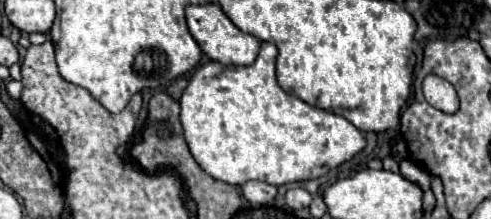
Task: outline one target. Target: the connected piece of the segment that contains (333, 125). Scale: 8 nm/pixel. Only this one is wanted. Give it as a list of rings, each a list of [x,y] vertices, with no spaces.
[[[261,43],[255,63],[247,67],[227,67],[217,61],[209,61],[193,73],[187,89],[183,91],[179,103],[187,145],[199,167],[217,181],[243,185],[251,179],[259,179],[271,185],[285,185],[303,179],[317,179],[349,161],[367,145],[365,133],[351,125],[345,117],[313,107],[283,91],[275,77],[275,59],[277,47],[273,43]]]

